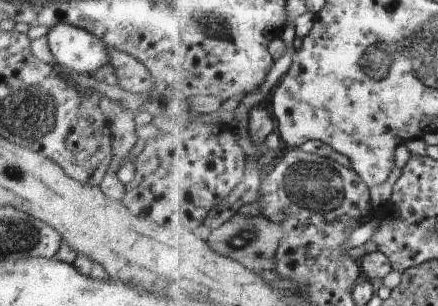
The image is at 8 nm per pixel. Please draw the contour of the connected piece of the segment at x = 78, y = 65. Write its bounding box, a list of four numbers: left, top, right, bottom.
[45,22,109,75]

